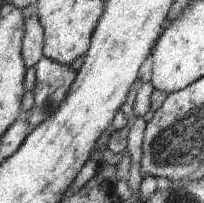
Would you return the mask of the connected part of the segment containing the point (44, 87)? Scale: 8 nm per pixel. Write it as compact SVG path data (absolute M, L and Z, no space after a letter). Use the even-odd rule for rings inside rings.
M44 55L34 65L34 71L36 81L31 90L34 94L33 108L29 114L22 113L22 119L25 118L30 131L34 131L40 123L58 111L77 76L77 71L72 66L52 61Z

